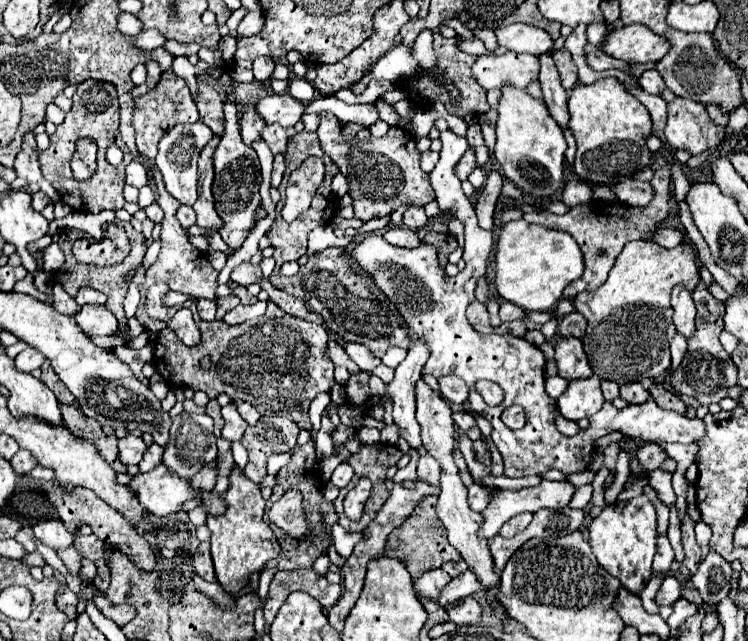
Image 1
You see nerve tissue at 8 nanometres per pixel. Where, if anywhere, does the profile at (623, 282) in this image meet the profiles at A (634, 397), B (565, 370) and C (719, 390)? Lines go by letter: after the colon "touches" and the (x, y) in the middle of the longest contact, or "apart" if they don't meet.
A: touches (631, 382)
B: touches (586, 356)
C: touches (695, 285)

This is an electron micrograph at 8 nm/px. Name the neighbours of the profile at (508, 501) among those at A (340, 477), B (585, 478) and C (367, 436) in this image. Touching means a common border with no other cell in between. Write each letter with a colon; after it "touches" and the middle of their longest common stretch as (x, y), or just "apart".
A: apart
B: touches (572, 483)
C: apart

